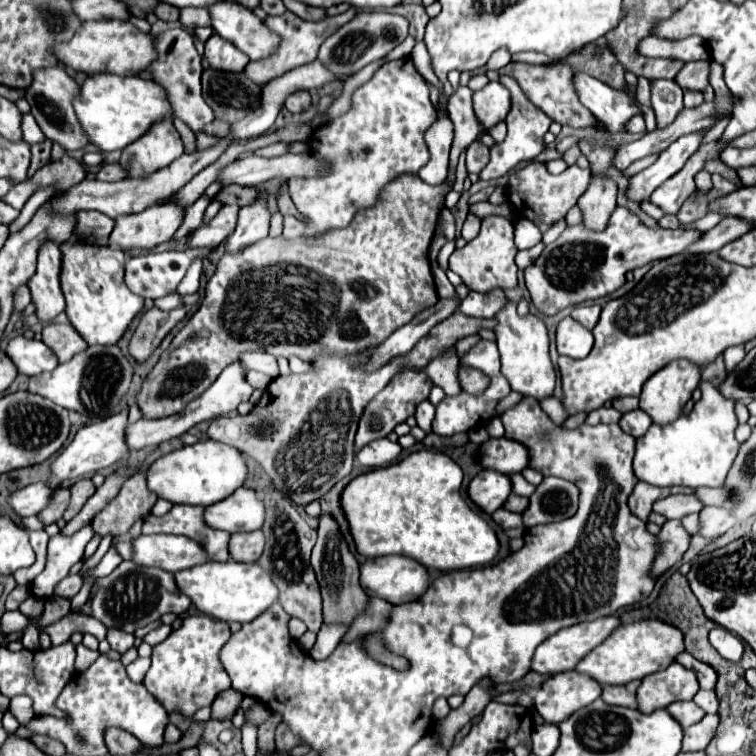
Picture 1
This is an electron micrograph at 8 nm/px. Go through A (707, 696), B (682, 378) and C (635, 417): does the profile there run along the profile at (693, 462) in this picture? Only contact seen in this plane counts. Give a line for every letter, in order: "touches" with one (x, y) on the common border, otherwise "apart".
A: apart
B: touches (667, 423)
C: touches (644, 433)

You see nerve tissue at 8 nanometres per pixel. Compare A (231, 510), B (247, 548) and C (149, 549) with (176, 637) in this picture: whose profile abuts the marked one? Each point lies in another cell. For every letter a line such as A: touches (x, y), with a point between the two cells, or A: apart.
A: apart
B: apart
C: apart

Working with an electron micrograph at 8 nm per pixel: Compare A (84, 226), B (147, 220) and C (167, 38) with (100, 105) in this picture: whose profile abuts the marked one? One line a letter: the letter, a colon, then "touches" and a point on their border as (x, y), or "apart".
A: apart
B: apart
C: touches (167, 96)

